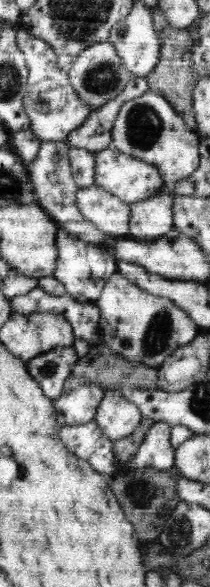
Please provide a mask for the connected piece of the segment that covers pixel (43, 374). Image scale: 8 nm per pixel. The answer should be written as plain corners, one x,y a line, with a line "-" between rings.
56,347
50,352
26,361
28,372
40,383
46,396
57,399
62,395
64,384
72,372
79,356
74,347

